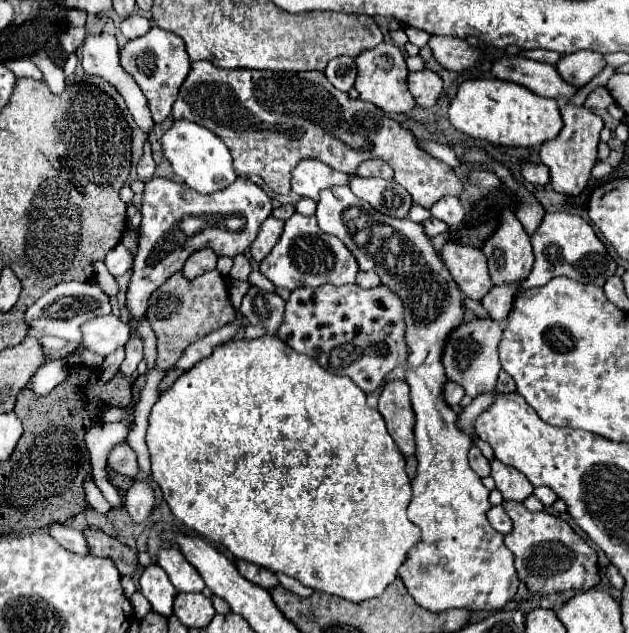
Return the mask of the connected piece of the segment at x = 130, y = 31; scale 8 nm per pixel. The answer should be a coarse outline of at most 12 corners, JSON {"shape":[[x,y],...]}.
{"shape":[[141,14],[121,22],[121,34],[127,40],[147,34],[151,20]]}

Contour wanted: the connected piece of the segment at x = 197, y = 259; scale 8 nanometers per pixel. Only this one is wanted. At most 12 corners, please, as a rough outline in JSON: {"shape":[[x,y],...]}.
{"shape":[[197,250],[183,266],[187,280],[215,270],[217,254]]}

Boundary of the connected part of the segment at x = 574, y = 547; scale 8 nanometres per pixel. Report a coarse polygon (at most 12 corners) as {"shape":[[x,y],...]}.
{"shape":[[505,500],[533,594],[589,590],[597,552],[559,516]]}

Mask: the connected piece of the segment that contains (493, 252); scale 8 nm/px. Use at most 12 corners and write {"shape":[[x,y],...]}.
{"shape":[[511,212],[485,242],[493,286],[523,282],[535,262]]}

